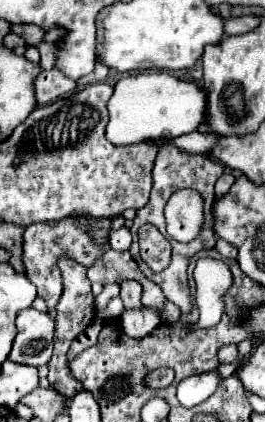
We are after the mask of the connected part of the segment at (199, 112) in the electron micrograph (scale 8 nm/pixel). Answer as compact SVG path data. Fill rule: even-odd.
M146 71L136 73L120 79L114 85L114 93L108 101L108 125L106 125L106 137L114 145L132 145L142 143L148 139L174 139L184 133L196 131L206 121L206 93L200 89L194 81L182 81L166 71Z

